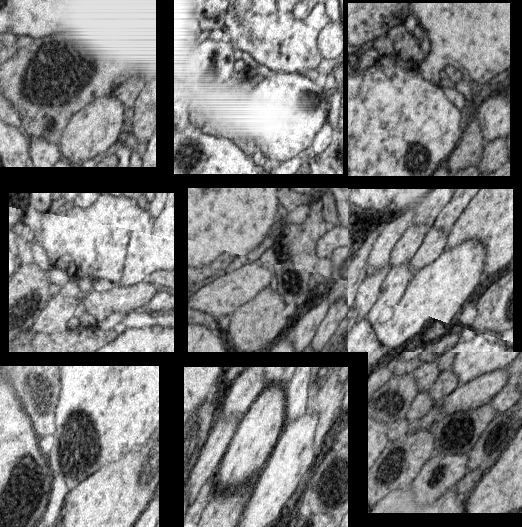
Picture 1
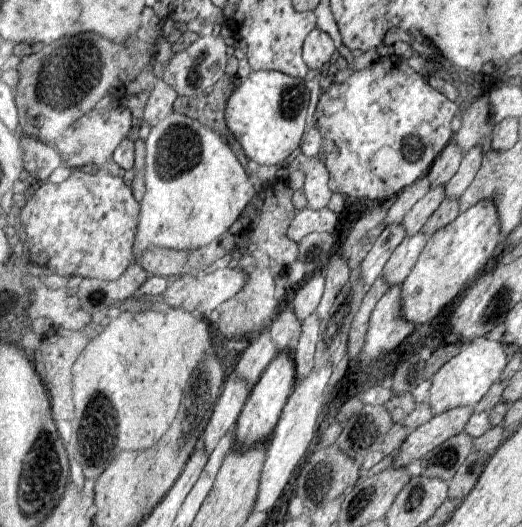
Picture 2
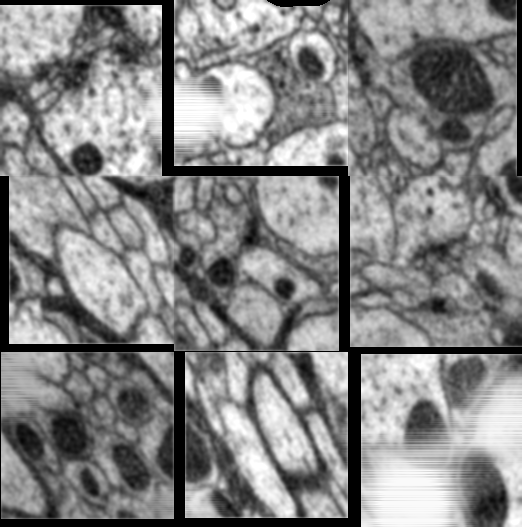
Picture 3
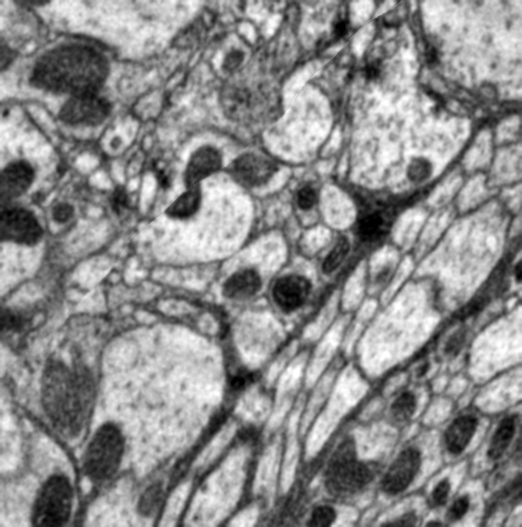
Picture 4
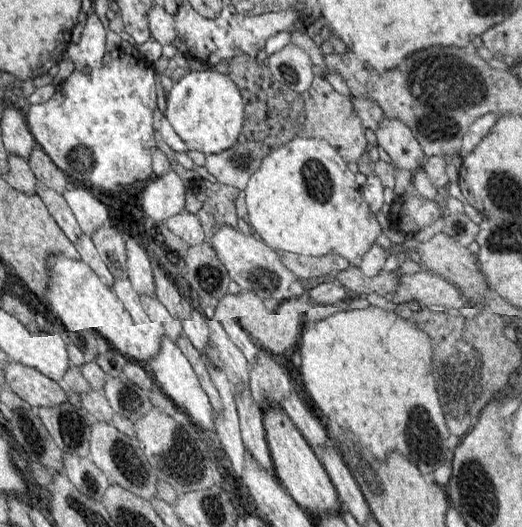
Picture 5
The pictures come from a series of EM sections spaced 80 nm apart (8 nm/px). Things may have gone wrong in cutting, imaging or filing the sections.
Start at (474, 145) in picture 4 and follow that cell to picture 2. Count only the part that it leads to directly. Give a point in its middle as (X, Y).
(507, 102)

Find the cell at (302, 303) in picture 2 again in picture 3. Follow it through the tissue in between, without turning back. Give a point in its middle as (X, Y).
(212, 318)

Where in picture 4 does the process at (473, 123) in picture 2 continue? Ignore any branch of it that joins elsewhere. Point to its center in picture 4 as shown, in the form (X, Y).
(443, 192)

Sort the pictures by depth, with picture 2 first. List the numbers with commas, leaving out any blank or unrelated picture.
2, 1, 3, 5, 4

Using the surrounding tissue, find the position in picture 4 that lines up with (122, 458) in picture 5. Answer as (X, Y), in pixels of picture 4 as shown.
(402, 471)

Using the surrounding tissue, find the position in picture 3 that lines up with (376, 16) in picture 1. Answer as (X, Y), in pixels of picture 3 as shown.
(130, 15)

